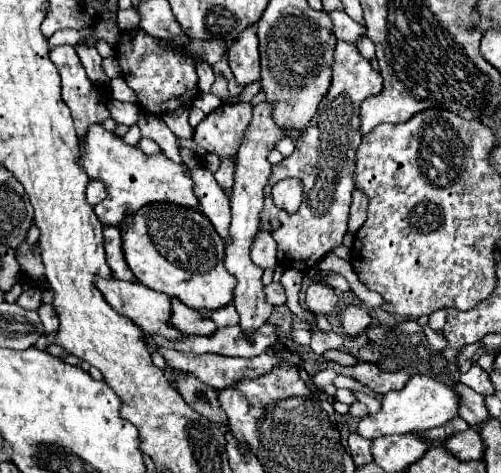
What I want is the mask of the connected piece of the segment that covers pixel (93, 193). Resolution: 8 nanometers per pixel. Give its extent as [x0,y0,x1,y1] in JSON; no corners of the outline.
[86,181,106,205]

